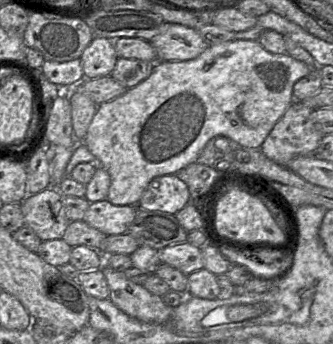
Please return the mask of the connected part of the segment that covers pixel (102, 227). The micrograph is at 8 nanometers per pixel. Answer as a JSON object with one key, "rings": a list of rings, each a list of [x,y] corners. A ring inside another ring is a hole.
{"rings":[[[106,199],[91,202],[83,221],[105,235],[123,234],[135,218],[138,205],[114,205]]]}

